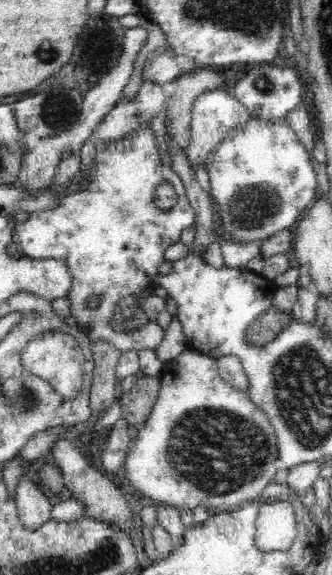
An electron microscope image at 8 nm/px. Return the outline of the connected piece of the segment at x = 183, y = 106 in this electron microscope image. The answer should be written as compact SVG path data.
M197 67L195 70L182 74L174 82L176 92L168 100L166 110L166 133L172 137L178 149L186 150L189 146L190 123L192 108L200 96L206 92L220 89L226 78L220 72Z

